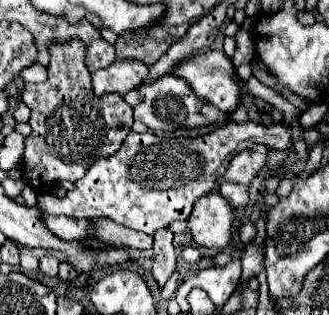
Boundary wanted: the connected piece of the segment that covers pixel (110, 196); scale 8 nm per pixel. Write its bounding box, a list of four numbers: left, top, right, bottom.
[37,121,291,235]

